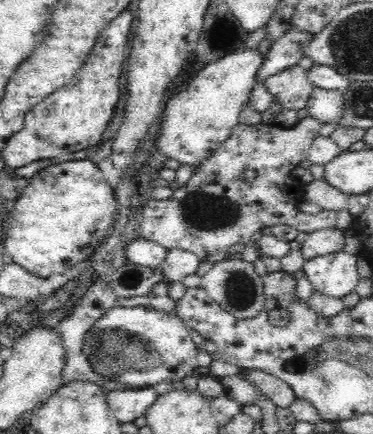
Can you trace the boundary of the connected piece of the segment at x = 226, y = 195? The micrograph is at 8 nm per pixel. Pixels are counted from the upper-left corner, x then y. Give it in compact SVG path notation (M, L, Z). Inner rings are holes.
M305 117L290 128L274 124L241 124L232 128L230 136L213 151L207 160L196 168L190 179L179 186L173 186L169 199L150 199L142 210L142 220L138 228L139 236L146 240L153 240L164 248L173 248L194 253L201 261L211 262L214 254L228 252L232 245L245 245L252 235L261 231L265 226L287 224L297 228L300 232L314 232L318 229L336 229L338 213L321 210L315 215L298 212L296 216L296 202L294 196L288 196L288 188L295 183L294 172L299 163L307 159L307 153L313 140L320 135L322 122L312 117ZM248 169L256 171L256 178L246 180L243 172Z

